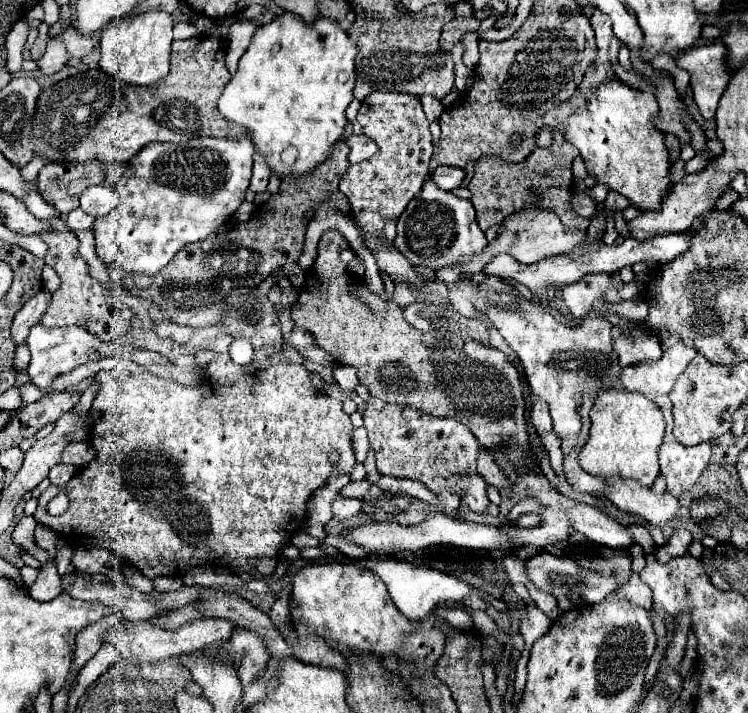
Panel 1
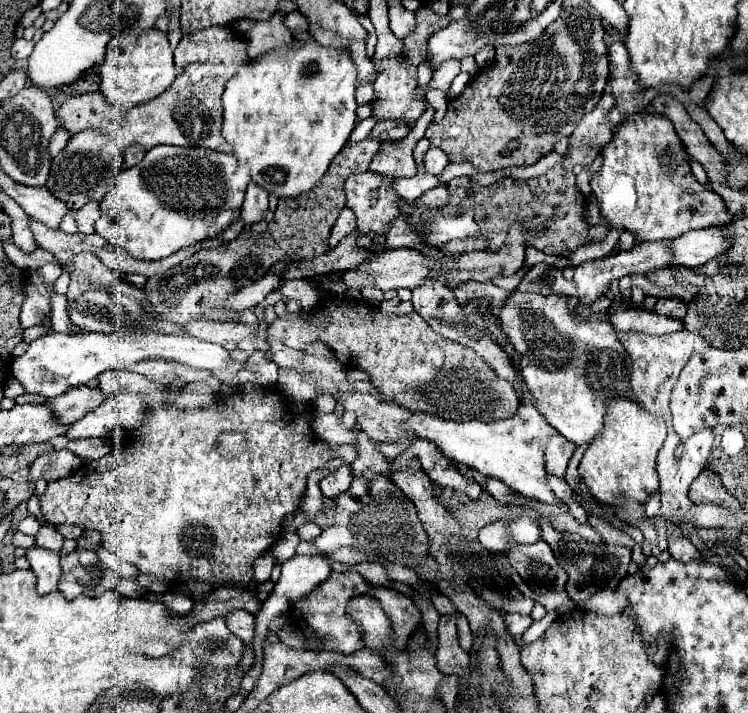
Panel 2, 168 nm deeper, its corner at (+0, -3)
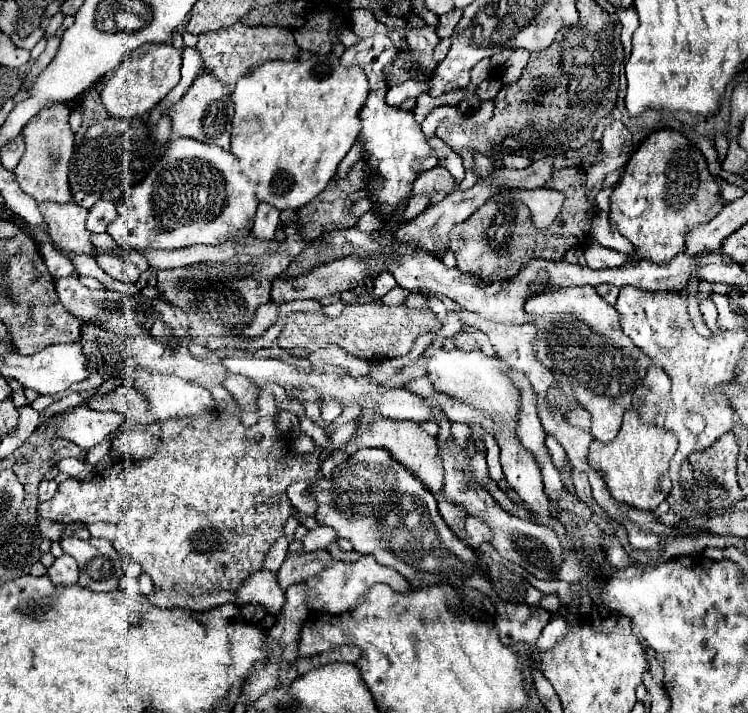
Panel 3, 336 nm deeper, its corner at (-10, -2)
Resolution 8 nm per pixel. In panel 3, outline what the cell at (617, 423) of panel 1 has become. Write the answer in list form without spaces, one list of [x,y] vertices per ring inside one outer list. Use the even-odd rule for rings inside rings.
[[[627,409],[621,431],[611,443],[593,441],[587,453],[589,465],[603,475],[613,499],[637,509],[653,511],[671,491],[669,461],[677,451],[677,437],[657,425],[643,423],[635,409]]]

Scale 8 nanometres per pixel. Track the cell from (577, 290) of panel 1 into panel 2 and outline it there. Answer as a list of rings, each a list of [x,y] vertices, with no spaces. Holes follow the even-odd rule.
[[[659,240],[659,242],[641,242],[633,250],[627,252],[617,252],[613,256],[593,260],[593,262],[583,262],[575,268],[575,286],[577,286],[577,298],[581,306],[591,306],[599,296],[605,294],[605,290],[611,286],[613,280],[629,276],[629,274],[645,274],[657,266],[667,266],[671,262],[669,254],[669,240]]]

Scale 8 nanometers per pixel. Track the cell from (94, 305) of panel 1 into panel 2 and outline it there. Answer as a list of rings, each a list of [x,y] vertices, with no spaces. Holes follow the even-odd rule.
[[[89,252],[77,254],[77,258],[71,258],[71,262],[65,262],[63,270],[71,276],[69,292],[65,294],[67,304],[81,296],[83,290],[107,290],[119,280],[113,270],[109,270],[95,254]]]

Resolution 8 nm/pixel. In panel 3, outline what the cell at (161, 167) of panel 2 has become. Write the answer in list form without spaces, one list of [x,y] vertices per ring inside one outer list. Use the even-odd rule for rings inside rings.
[[[175,139],[167,145],[165,155],[157,161],[153,171],[117,203],[119,215],[107,227],[107,233],[129,249],[183,249],[191,245],[221,245],[225,241],[239,241],[251,233],[253,217],[259,201],[255,197],[255,183],[251,183],[239,169],[233,153],[207,145],[195,139]]]

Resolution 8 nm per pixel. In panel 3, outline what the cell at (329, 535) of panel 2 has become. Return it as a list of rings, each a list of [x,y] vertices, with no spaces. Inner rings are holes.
[[[319,525],[317,529],[307,531],[307,535],[303,539],[305,539],[303,541],[305,551],[319,551],[319,549],[327,549],[327,545],[337,539],[337,533],[331,527]]]

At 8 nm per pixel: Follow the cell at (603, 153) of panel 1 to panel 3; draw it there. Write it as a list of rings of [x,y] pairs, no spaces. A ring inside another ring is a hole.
[[[661,129],[651,133],[639,149],[631,155],[631,159],[625,165],[621,181],[615,185],[615,191],[611,195],[611,211],[609,221],[615,231],[619,231],[623,237],[627,237],[633,245],[633,259],[649,259],[657,265],[671,261],[675,255],[683,253],[685,237],[695,225],[701,225],[703,221],[711,221],[719,211],[723,209],[723,199],[719,195],[719,183],[709,173],[703,153],[697,145],[693,145],[683,133]]]

